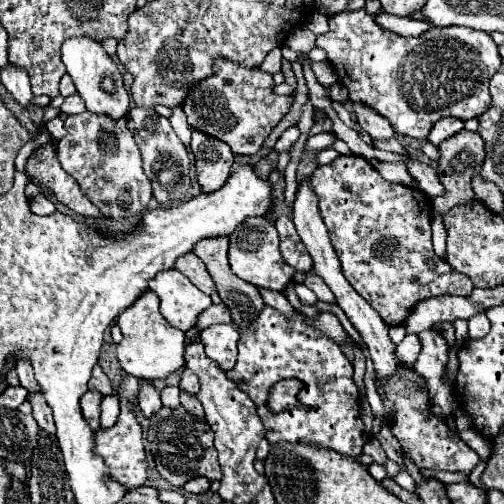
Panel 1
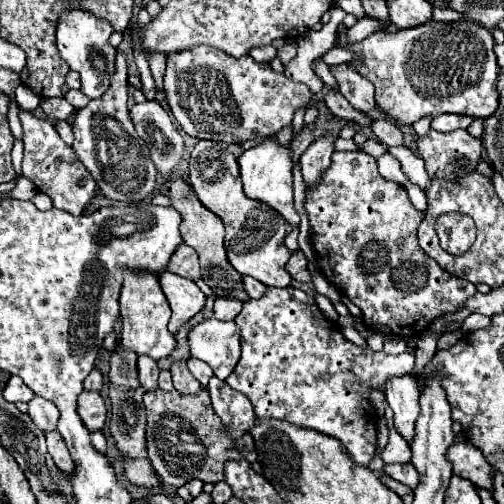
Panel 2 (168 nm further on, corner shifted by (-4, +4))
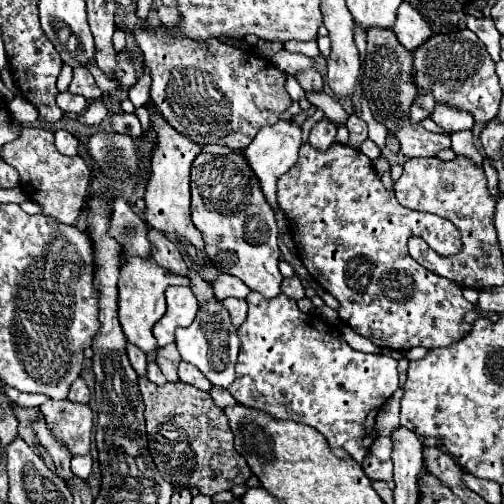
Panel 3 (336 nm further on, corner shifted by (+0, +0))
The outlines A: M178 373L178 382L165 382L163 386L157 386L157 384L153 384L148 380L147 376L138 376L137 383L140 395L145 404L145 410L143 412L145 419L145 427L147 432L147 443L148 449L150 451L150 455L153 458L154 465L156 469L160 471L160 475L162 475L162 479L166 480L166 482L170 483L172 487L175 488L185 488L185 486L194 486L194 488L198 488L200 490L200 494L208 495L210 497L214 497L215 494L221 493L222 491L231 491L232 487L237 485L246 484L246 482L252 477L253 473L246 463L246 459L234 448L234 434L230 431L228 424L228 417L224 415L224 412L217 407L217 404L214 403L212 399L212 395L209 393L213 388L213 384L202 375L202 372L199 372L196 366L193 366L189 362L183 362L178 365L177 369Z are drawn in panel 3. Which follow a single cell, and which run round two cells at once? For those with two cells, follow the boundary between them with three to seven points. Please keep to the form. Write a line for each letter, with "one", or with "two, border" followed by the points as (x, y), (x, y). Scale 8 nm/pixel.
A: two, border (179, 381), (181, 380), (208, 392)

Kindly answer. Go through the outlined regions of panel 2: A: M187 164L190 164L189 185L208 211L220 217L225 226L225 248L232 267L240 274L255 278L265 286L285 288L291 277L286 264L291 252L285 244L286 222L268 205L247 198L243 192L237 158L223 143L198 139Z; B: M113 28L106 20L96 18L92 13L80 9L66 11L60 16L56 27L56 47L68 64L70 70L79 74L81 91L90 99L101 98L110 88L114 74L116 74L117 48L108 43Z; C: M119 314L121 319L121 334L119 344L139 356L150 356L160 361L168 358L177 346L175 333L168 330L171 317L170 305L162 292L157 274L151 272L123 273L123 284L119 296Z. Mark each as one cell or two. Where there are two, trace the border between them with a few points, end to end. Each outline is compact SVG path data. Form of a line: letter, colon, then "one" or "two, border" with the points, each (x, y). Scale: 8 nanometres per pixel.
A: one
B: one
C: one

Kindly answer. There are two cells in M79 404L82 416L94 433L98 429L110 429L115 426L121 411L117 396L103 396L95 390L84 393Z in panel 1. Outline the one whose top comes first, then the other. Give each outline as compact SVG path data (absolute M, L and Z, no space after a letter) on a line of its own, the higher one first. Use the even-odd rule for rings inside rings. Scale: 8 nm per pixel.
M88 390L79 401L82 416L94 433L98 431L100 426L101 403L104 397L98 391Z
M108 395L102 399L99 429L110 429L116 425L120 415L120 404L117 396Z

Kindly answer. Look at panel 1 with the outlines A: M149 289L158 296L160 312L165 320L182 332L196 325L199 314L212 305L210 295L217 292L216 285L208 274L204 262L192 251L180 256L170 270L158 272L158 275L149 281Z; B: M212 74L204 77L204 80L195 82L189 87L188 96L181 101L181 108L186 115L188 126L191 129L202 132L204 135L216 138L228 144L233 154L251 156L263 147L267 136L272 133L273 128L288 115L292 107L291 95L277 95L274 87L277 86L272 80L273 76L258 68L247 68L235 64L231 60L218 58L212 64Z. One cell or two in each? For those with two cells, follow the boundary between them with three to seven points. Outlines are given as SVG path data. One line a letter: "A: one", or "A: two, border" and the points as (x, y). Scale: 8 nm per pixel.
A: two, border (172, 267), (191, 282), (209, 295)
B: one

